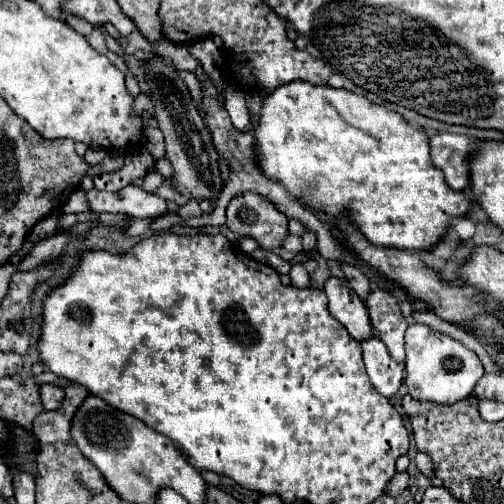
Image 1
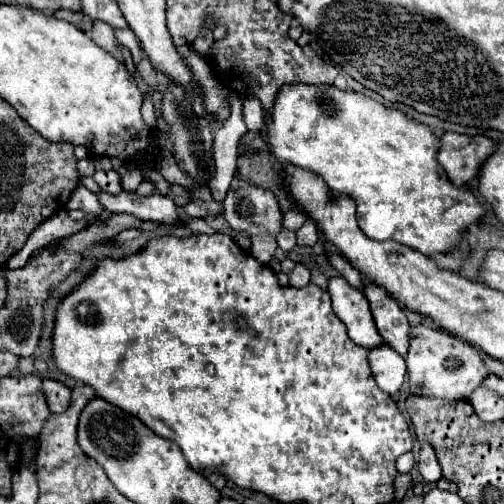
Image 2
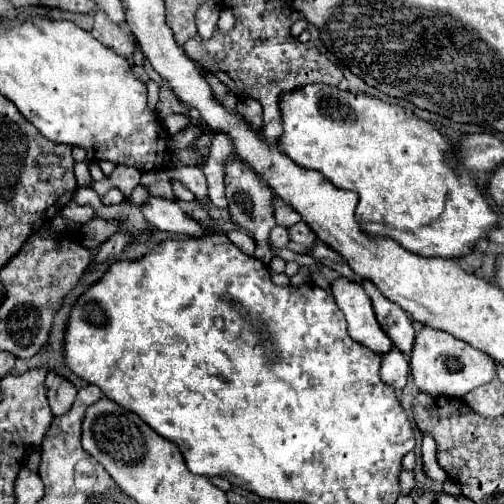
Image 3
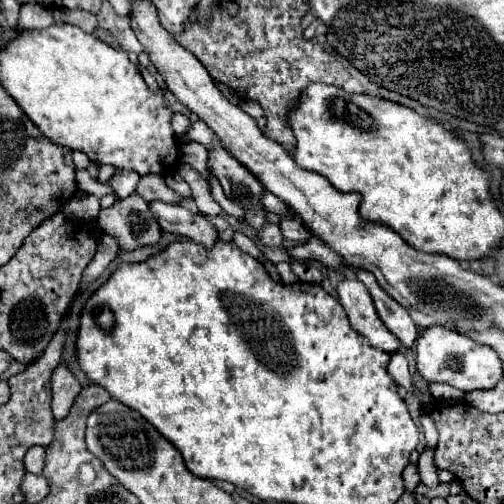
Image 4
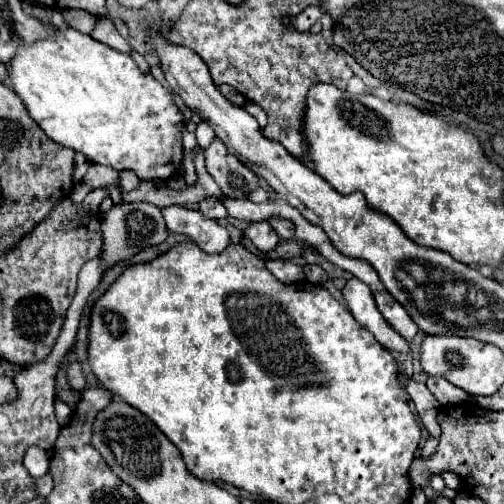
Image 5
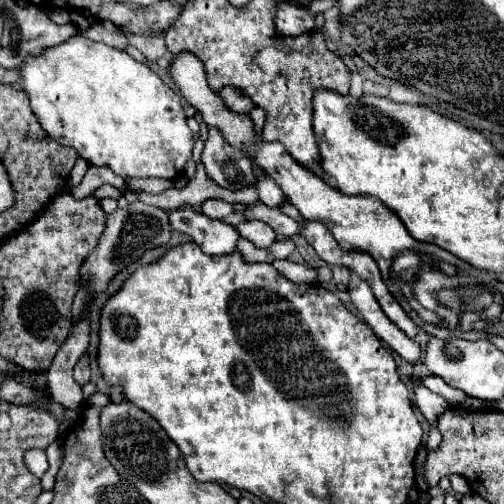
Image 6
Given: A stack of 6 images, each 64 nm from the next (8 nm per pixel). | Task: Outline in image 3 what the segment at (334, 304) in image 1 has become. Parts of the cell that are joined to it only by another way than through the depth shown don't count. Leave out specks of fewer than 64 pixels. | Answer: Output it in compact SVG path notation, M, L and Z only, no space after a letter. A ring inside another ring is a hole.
M338 278L332 282L332 296L348 322L348 334L352 336L352 340L380 354L392 350L392 342L382 332L374 316L370 298L366 296L360 282L348 282L346 278Z

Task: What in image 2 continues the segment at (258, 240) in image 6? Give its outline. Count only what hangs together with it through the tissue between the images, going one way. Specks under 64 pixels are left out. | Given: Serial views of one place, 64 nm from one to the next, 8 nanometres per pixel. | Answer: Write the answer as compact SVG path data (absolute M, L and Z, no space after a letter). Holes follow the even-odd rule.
M282 230L278 234L278 246L286 252L290 252L294 246L296 246L296 234L294 232L288 232L288 230Z

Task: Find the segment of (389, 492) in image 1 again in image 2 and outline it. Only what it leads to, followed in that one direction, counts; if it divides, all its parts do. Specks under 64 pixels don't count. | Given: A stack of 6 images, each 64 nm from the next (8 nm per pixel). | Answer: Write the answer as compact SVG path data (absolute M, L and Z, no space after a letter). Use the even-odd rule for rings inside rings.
M398 474L396 480L394 480L394 492L396 492L396 500L404 498L406 490L412 486L412 480L410 480L410 474Z

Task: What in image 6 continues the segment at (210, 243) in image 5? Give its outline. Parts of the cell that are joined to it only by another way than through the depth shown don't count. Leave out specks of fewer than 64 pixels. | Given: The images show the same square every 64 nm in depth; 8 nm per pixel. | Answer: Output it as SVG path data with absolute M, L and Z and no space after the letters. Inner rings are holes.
M190 208L170 210L168 220L174 230L188 234L206 254L230 254L236 250L236 240L240 236L222 220L212 220Z

